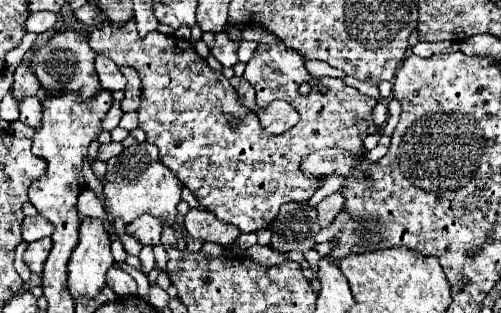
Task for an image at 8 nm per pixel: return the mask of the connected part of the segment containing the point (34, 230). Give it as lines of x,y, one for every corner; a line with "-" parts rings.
35,216
35,218
25,218
21,224
23,230
23,240
25,242
35,242
39,238
51,236
53,234
53,224
43,218
43,216

